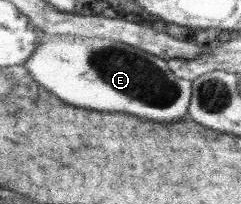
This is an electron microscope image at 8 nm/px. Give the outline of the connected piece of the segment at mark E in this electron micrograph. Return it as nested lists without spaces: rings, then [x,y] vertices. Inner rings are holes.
[[[44,34],[24,66],[34,82],[78,108],[116,110],[166,124],[188,117],[193,82],[174,76],[167,61],[111,38]]]

